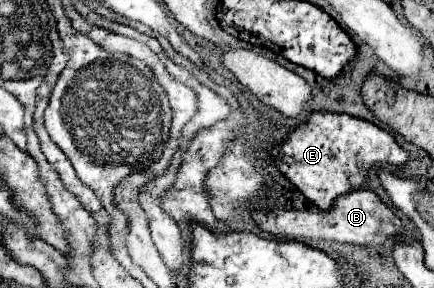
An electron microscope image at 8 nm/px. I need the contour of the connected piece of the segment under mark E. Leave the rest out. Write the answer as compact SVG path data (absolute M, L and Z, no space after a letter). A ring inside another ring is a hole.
M313 111L285 141L273 147L273 165L293 183L309 201L327 211L343 193L361 189L365 173L379 163L405 165L409 155L395 143L393 135L383 131L371 121L339 115L329 111Z

